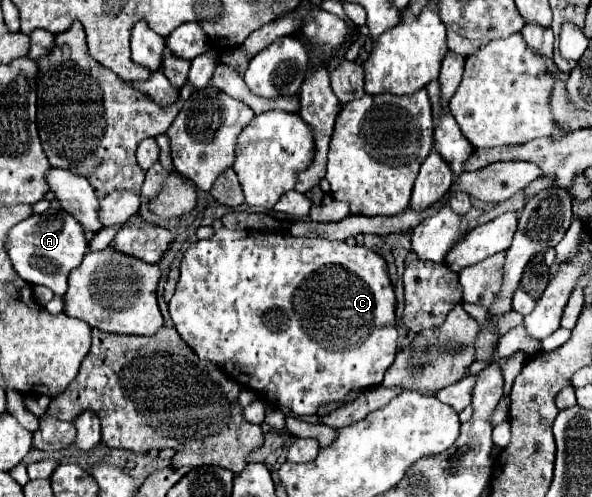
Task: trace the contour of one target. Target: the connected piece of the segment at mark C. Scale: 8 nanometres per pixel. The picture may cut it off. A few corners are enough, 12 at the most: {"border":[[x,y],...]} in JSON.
{"border":[[220,227],[168,303],[200,359],[296,417],[380,385],[386,261]]}

